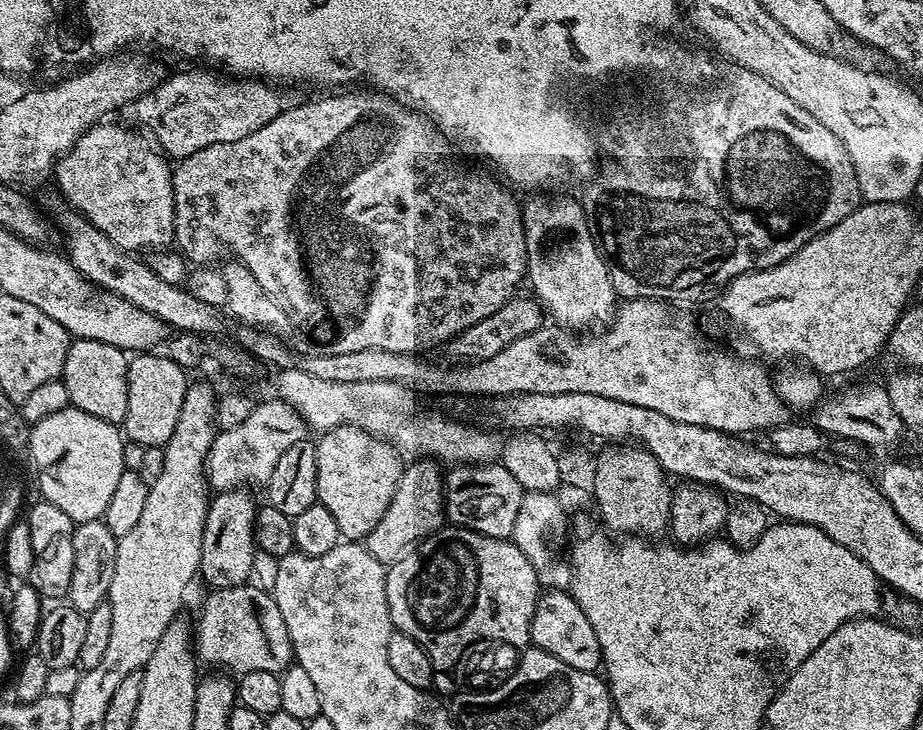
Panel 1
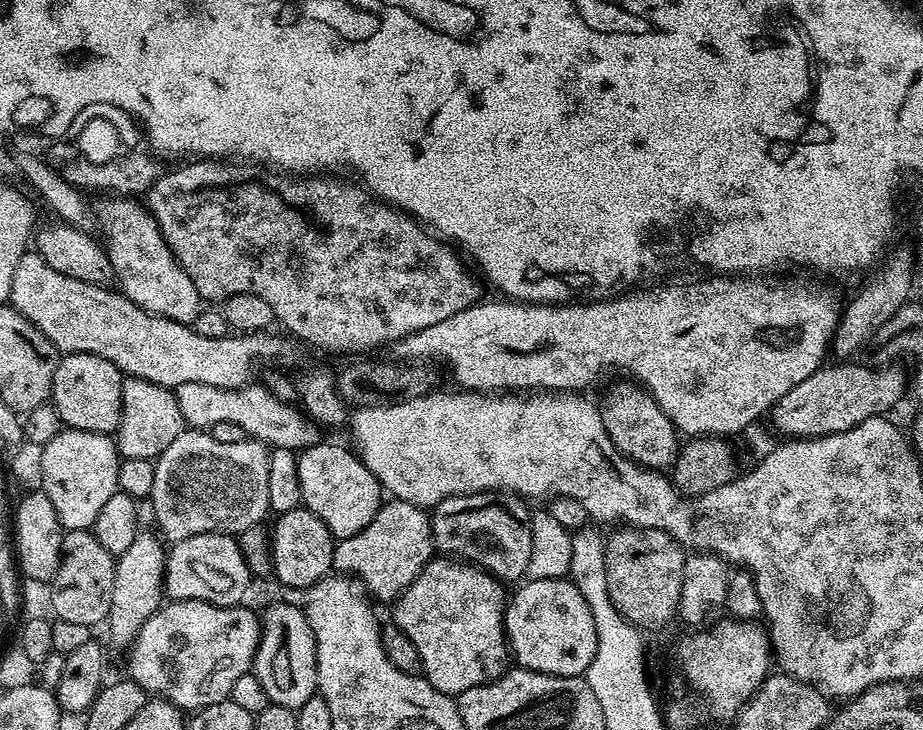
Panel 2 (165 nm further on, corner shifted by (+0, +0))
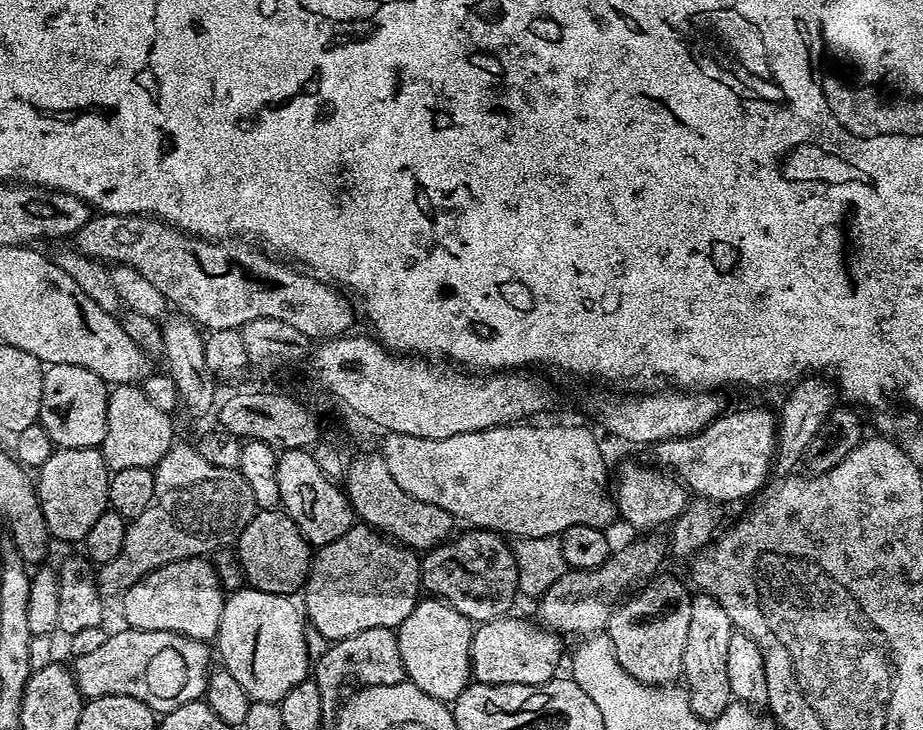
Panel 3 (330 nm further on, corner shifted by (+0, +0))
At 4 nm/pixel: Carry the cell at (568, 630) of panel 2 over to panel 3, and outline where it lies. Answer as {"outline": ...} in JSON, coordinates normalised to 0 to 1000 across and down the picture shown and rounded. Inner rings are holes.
{"outline":[[[559,841],[542,844],[538,849],[523,851],[511,868],[511,923],[518,937],[586,937],[603,925],[602,914],[607,910],[607,897],[611,882],[598,862],[575,855],[572,849],[562,849]]]}

